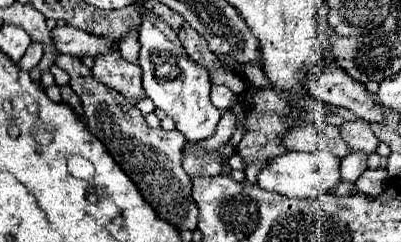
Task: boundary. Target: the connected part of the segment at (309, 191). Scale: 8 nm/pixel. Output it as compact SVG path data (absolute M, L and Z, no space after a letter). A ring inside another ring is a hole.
M315 151L315 153L283 153L275 159L269 159L267 165L257 175L257 185L265 191L275 191L285 197L319 197L329 193L337 183L339 177L339 157L327 153L327 151Z

